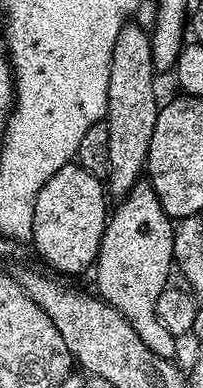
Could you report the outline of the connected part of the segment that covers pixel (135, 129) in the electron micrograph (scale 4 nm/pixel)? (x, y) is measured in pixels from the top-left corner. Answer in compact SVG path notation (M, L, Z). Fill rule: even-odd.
M135 24L122 27L112 48L112 64L108 72L108 108L104 119L108 128L108 190L121 200L143 177L148 148L152 144L152 131L160 109L158 94L154 91L154 61L150 34ZM114 193L114 194L113 194Z

